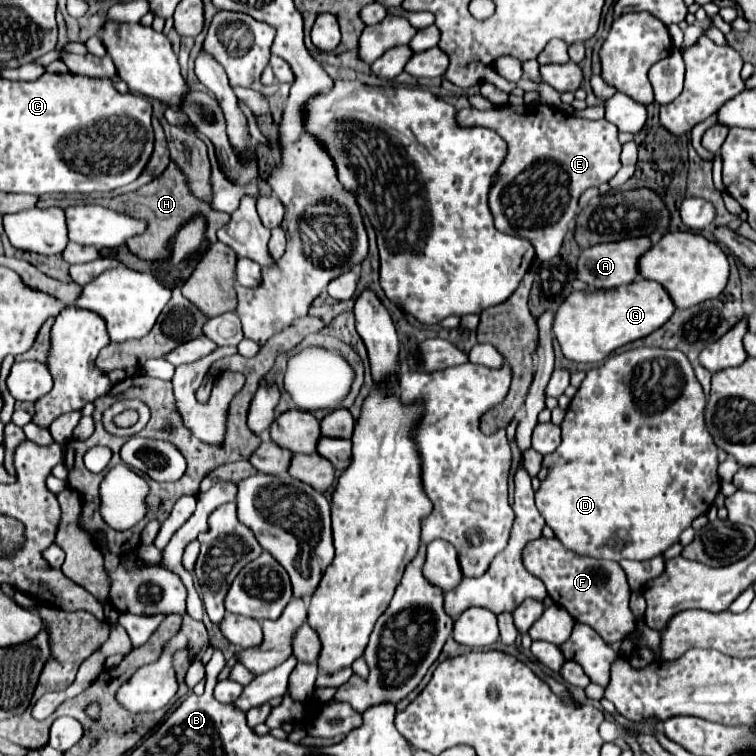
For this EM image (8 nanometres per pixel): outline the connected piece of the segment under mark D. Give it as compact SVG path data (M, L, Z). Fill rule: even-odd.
M639 347L629 349L617 355L611 355L603 365L589 369L587 377L583 379L581 387L577 389L575 397L571 399L565 419L561 423L561 445L543 457L543 467L547 469L545 481L541 481L539 491L535 493L535 503L547 525L553 529L555 537L573 553L577 555L589 555L595 559L651 559L655 555L661 555L667 547L679 541L679 535L683 529L691 525L691 521L711 507L715 495L719 493L719 475L717 475L717 445L713 443L713 437L705 429L705 403L707 397L703 393L703 387L699 385L693 367L689 359L681 351L667 351L659 347Z

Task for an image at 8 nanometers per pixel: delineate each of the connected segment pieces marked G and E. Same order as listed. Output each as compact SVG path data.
M637 277L633 283L617 289L597 289L593 293L575 291L567 295L555 313L553 333L565 359L575 363L599 363L613 349L647 337L659 329L673 311L675 305L659 283Z
M533 103L533 105L505 105L489 111L479 111L479 109L461 109L457 113L457 121L463 127L489 127L495 129L505 141L507 141L507 157L503 165L499 167L497 179L491 185L489 191L489 207L495 217L495 227L503 233L509 235L519 235L527 241L537 251L537 259L541 263L551 261L563 243L565 233L569 231L569 225L573 223L577 215L577 201L583 191L589 187L599 187L601 183L607 183L621 167L619 153L621 153L621 143L617 139L617 127L611 125L609 121L591 121L591 119L581 119L573 115L565 115L559 109L551 109L545 103Z

